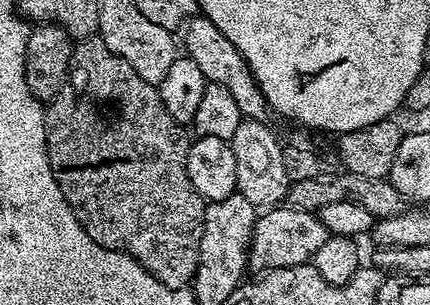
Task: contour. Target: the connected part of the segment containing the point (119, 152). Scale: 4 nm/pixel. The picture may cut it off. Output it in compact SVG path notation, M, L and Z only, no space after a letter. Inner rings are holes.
M99 37L82 39L73 48L73 56L69 59L69 76L65 78L63 89L45 107L45 144L47 145L47 157L53 170L55 181L79 225L100 247L106 247L112 251L123 251L130 255L143 269L150 271L157 280L168 287L189 287L197 275L199 265L199 249L203 237L203 221L205 220L206 199L199 193L195 193L195 185L191 185L191 177L187 177L187 153L189 152L190 136L185 136L186 128L167 113L167 105L163 105L163 97L160 90L154 84L143 81L123 57L111 53L107 45Z

